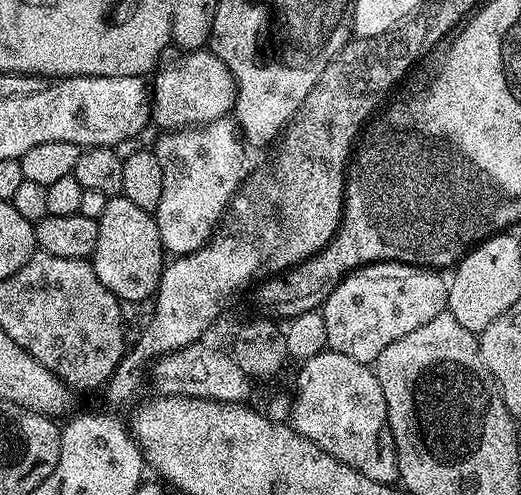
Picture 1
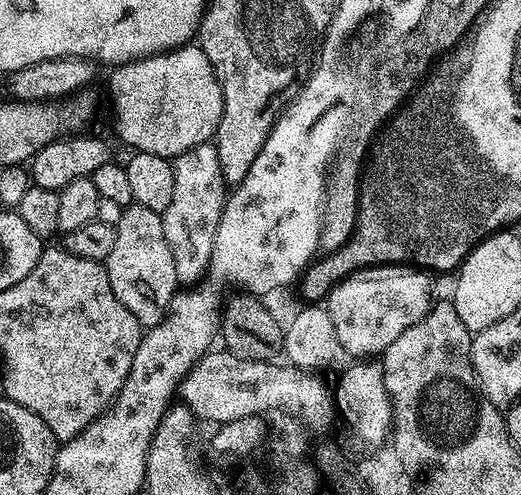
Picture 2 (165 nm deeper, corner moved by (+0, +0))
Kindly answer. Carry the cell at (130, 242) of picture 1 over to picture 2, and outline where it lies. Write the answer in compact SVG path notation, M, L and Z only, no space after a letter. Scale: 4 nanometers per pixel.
M135 202L123 209L116 224L114 250L110 250L106 267L118 302L138 318L141 326L150 329L164 321L177 294L178 281L174 274L174 254L170 254L170 242L166 242L161 213L146 210L146 206Z

